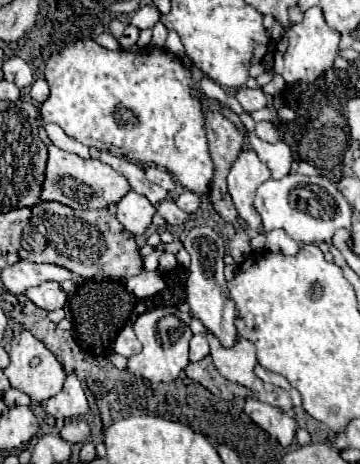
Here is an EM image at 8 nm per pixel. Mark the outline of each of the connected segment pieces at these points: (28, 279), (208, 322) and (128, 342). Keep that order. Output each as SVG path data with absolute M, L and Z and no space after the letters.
M17 261L11 267L5 267L1 273L3 285L15 293L21 295L27 289L47 283L47 281L67 281L73 279L73 273L69 269L63 269L59 265L47 265L47 263L29 263L29 261Z
M193 227L185 237L183 245L191 255L191 267L187 277L187 303L191 307L193 317L197 317L205 329L219 339L223 347L235 345L239 339L235 327L235 303L227 293L227 281L223 277L223 257L225 257L225 241L213 227Z
M131 325L123 327L121 333L119 333L117 339L115 339L113 351L119 353L119 355L123 355L123 357L131 357L131 355L139 353L139 349L141 349L141 343L139 343L139 339L135 337L133 327L131 327Z

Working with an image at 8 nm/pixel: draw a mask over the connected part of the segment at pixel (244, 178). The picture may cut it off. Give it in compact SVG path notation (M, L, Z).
M243 151L237 157L237 161L233 163L229 177L227 177L227 187L229 187L231 199L235 203L235 209L239 213L239 219L243 219L245 227L253 233L261 231L261 227L263 227L263 221L253 207L255 191L267 179L271 179L271 173L259 161L255 151Z

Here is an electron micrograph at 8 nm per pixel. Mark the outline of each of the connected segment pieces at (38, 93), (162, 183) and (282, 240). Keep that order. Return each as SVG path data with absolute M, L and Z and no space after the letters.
M37 79L33 85L31 85L31 91L29 95L37 101L37 103L43 103L47 97L49 97L49 85L45 79Z
M147 167L147 169L145 169L145 175L147 175L147 179L149 179L151 183L155 183L155 185L167 189L169 193L175 191L175 181L173 181L173 177L171 177L171 173L169 173L167 169L161 169L161 167Z
M273 229L267 235L265 249L267 251L273 251L273 253L283 253L283 255L295 255L295 253L299 253L301 243L295 241L293 237L289 237L283 229Z

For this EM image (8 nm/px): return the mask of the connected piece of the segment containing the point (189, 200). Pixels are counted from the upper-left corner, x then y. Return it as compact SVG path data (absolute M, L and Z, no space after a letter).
M183 191L179 195L179 199L177 199L177 205L187 213L195 213L199 209L199 205L201 205L201 197L197 193L193 193L193 191Z

